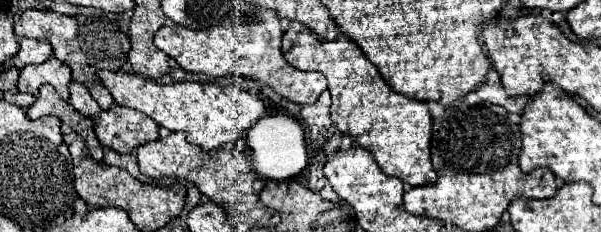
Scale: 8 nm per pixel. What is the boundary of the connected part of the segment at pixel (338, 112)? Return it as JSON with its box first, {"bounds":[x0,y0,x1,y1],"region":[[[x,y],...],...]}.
{"bounds":[283,22,437,186],"region":[[[289,22],[283,34],[283,56],[299,70],[315,70],[327,76],[333,100],[331,120],[335,128],[351,136],[355,146],[369,150],[385,174],[397,176],[409,186],[433,184],[437,180],[429,154],[431,114],[427,104],[391,92],[377,66],[365,58],[349,36],[321,40],[303,22]]]}

